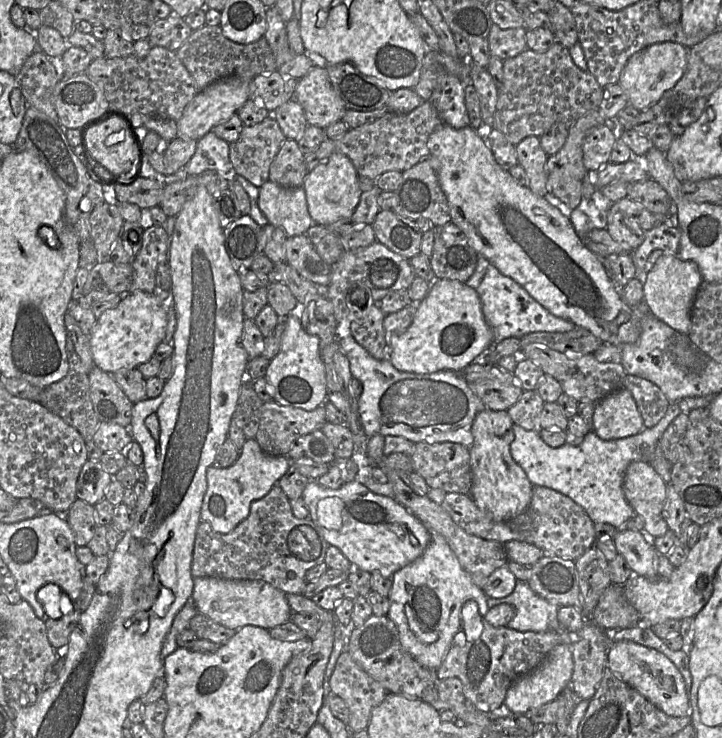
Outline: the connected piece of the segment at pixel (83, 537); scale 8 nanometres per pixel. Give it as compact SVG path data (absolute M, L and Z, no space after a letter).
M76 499L63 516L74 533L76 545L79 547L87 546L99 526L95 507L86 501Z

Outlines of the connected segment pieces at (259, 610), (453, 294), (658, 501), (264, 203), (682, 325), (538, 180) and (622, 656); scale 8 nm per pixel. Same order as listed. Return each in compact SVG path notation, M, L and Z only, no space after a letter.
M217 577L194 578L192 601L198 613L229 629L252 625L270 630L291 620L293 611L286 593L261 580L230 580Z
M438 279L430 284L426 297L418 303L411 325L389 348L389 361L403 372L461 372L488 348L491 340L492 332L482 313L478 293L465 283Z
M632 461L626 468L623 491L635 514L644 520L644 532L650 539L664 536L668 525L663 517L666 485L647 461Z
M271 181L259 188L258 206L269 224L281 229L288 238L305 235L314 224L308 208L303 187L285 188Z
M664 253L652 266L643 284L643 302L647 312L675 331L688 334L691 327L691 309L702 281L699 267L694 261Z
M528 136L516 146L518 164L527 176L527 187L536 195L544 196L547 192L546 162L548 155L540 145L537 136Z
M613 643L607 655L607 667L614 676L634 688L665 714L673 717L690 716L689 694L680 671L661 652L634 643Z

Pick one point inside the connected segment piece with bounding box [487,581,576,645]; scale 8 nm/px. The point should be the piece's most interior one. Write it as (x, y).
(533, 613)

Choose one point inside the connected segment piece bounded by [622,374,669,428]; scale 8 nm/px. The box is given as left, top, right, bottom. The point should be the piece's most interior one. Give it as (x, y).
(652, 404)

